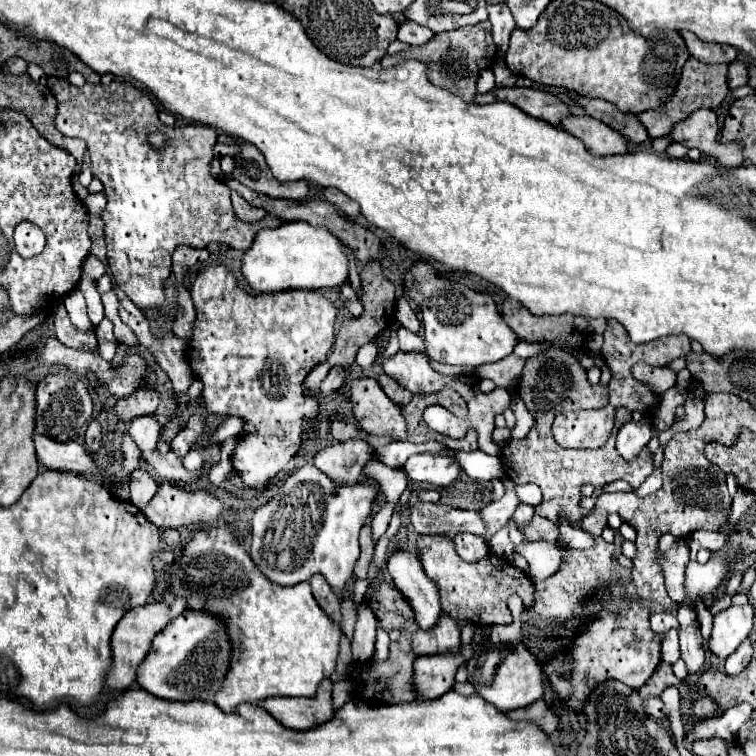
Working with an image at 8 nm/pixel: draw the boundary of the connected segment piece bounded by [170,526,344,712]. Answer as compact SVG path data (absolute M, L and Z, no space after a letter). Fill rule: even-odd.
M222 526L218 530L198 532L194 542L188 542L184 552L172 564L174 596L186 596L188 608L206 610L218 614L230 626L230 640L234 642L234 654L230 660L230 674L226 686L216 694L216 704L224 712L234 712L238 704L258 704L270 696L316 696L316 688L324 678L330 678L340 652L340 638L344 636L342 624L334 622L314 600L310 584L302 582L292 588L270 584L268 578L258 572L250 554L240 546L236 530Z

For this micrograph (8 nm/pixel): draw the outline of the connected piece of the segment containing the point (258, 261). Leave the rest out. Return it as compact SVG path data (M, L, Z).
M284 222L274 230L262 230L244 254L242 272L248 284L258 292L340 288L348 282L348 256L342 252L342 246L344 244L326 228L310 226L308 222Z

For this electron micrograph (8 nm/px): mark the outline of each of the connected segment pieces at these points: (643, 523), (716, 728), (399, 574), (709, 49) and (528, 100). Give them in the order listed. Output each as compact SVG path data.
M716 392L708 394L704 398L706 404L706 418L700 428L690 432L676 432L672 440L664 448L664 460L662 460L662 478L664 484L658 492L650 496L638 496L628 492L602 492L596 500L596 508L606 512L616 512L622 522L630 524L638 538L638 558L634 558L632 578L638 588L638 596L644 602L660 604L664 608L674 608L674 600L668 596L664 577L658 559L658 540L662 534L672 536L690 536L694 530L720 530L722 524L726 524L726 516L732 504L732 498L726 490L726 476L722 470L718 470L716 464L708 462L704 448L716 438L722 438L722 424L724 424L724 404L740 404L744 402L736 394L728 392Z
M734 706L718 718L698 720L692 726L692 730L686 734L683 742L684 744L692 744L694 740L708 740L708 738L722 738L722 740L732 742L748 718L750 718L748 706Z
M396 550L388 558L386 568L398 590L402 590L406 598L414 602L414 614L418 618L418 626L422 630L432 630L442 614L440 606L442 598L438 584L424 574L418 556L408 550Z
M682 30L680 34L682 34L682 38L684 38L686 46L688 46L688 52L694 58L698 58L700 62L706 62L706 64L718 64L718 62L730 64L738 56L738 50L734 46L728 46L728 44L710 44L710 42L704 42L696 34L686 32L686 30Z
M494 88L486 94L476 94L476 104L490 104L494 100L510 102L518 106L522 112L526 112L532 118L544 120L552 126L560 126L560 120L570 116L572 110L568 104L564 104L558 94L540 90L540 88Z

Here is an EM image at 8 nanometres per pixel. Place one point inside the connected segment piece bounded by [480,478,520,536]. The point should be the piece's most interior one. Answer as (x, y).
(497, 514)

